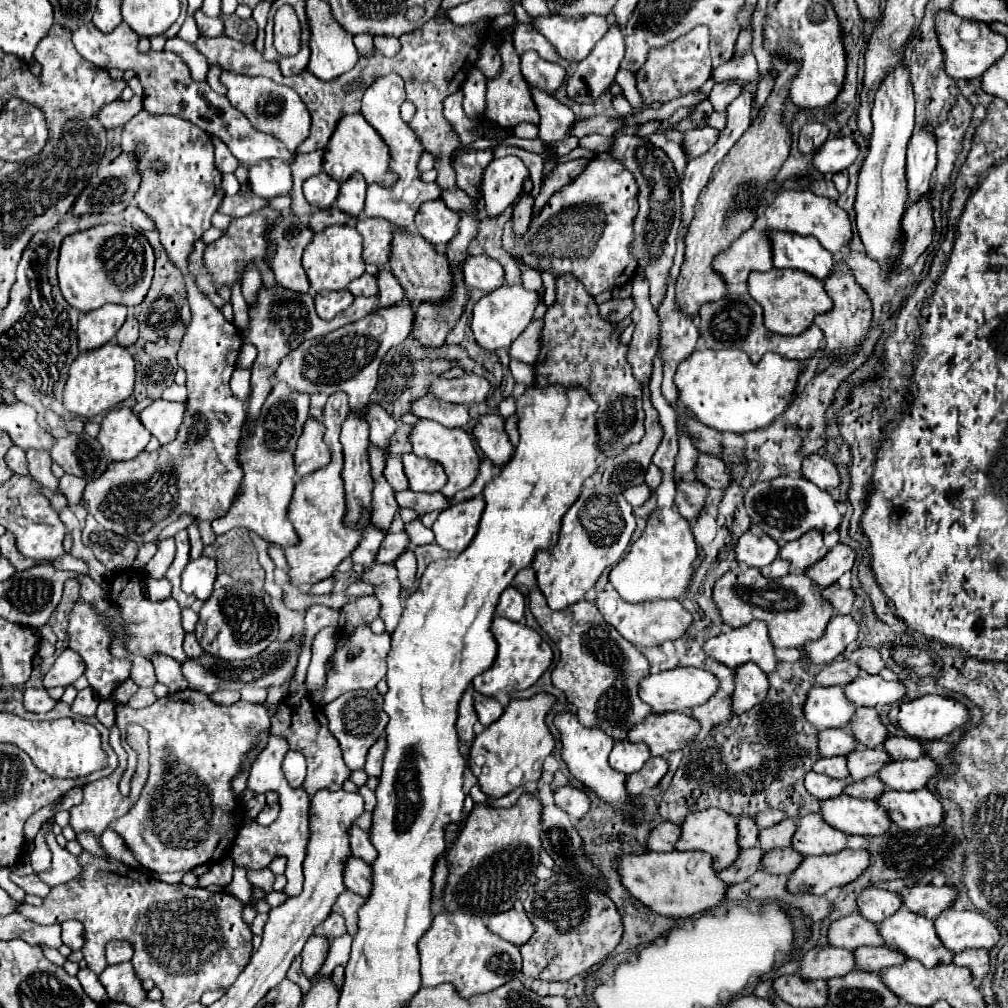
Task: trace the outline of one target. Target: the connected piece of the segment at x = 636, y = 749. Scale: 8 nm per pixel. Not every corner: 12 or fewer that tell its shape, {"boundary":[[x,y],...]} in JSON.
{"boundary":[[617,741],[609,765],[625,775],[651,757],[645,743]]}

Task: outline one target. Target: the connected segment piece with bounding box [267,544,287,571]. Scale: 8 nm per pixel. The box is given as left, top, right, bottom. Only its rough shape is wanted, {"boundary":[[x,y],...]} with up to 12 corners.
{"boundary":[[269,545],[267,553],[279,569],[287,569],[283,549]]}

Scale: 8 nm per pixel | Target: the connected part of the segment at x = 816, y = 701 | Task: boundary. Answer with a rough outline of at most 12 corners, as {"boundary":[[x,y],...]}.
{"boundary":[[813,687],[803,705],[819,731],[845,727],[855,707],[843,687]]}

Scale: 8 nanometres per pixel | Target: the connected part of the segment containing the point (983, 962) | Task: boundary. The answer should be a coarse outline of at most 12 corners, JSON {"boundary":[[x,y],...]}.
{"boundary":[[983,949],[955,953],[953,963],[969,967],[975,983],[989,971]]}

